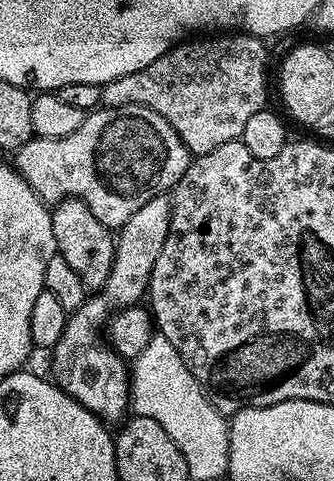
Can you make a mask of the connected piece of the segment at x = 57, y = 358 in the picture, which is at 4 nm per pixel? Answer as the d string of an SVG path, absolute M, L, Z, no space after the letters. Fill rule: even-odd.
M156 195L143 209L131 213L131 217L115 235L117 248L111 265L111 273L100 291L90 294L79 310L70 314L63 329L63 337L51 348L53 372L51 378L62 387L79 405L106 424L120 424L130 410L130 368L108 342L103 341L103 332L111 316L123 307L142 302L149 289L151 269L155 269L155 257L163 249L167 229L171 225L171 205L165 195ZM102 339L102 343L101 343Z

